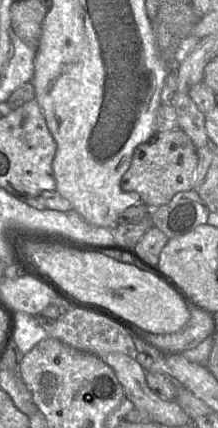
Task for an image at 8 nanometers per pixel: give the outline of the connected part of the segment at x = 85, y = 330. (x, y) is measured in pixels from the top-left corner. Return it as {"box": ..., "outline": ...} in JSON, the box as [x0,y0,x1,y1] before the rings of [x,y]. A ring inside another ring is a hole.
{"box":[49,308,138,357],"outline":[[[72,308],[63,317],[57,319],[54,331],[49,335],[76,350],[98,356],[120,352],[135,357],[138,353],[132,335],[125,328],[104,316],[81,309]]]}

